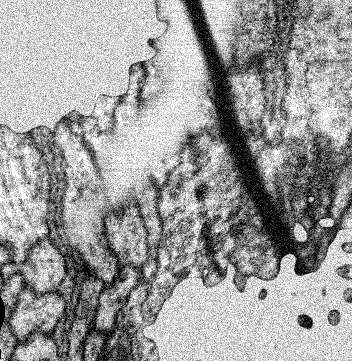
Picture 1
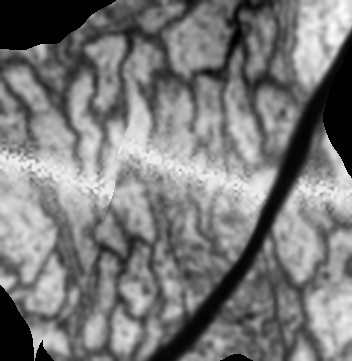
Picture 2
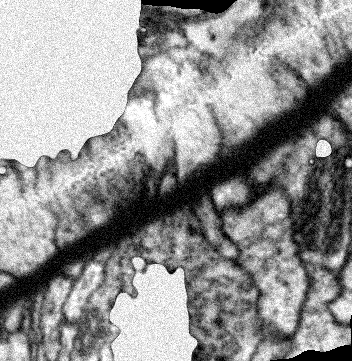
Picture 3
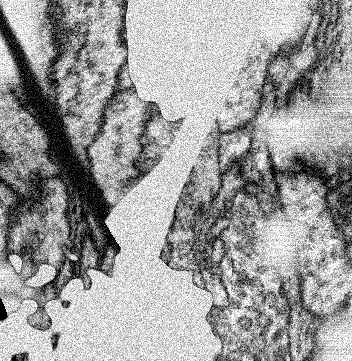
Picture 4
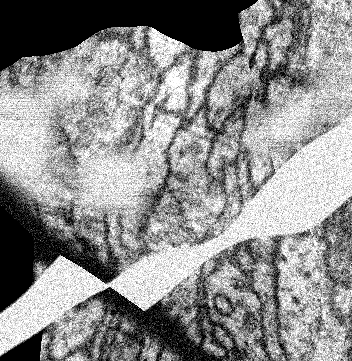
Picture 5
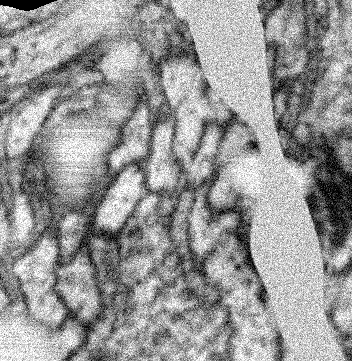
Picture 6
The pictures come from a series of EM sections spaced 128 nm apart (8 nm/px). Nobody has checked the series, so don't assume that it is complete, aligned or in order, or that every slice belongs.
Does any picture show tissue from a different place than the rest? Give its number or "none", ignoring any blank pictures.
none

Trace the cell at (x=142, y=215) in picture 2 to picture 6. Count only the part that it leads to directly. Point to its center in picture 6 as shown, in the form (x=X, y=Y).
(x=76, y=289)

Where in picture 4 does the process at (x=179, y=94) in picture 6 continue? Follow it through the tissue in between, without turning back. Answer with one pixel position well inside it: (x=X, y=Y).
(x=233, y=101)

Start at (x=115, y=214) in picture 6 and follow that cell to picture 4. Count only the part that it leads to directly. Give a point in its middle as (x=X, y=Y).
(x=112, y=154)

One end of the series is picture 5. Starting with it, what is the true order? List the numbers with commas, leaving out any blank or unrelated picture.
5, 4, 2, 1, 3, 6

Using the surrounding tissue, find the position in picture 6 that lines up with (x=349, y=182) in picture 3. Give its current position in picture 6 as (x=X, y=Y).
(x=334, y=177)

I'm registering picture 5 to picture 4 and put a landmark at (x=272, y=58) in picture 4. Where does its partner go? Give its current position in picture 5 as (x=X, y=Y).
(x=264, y=38)

